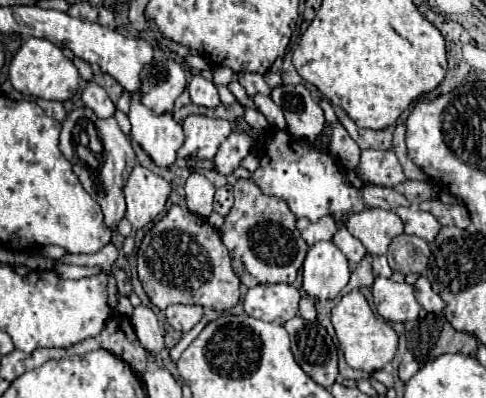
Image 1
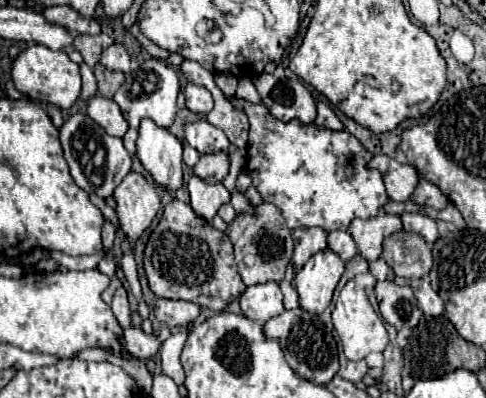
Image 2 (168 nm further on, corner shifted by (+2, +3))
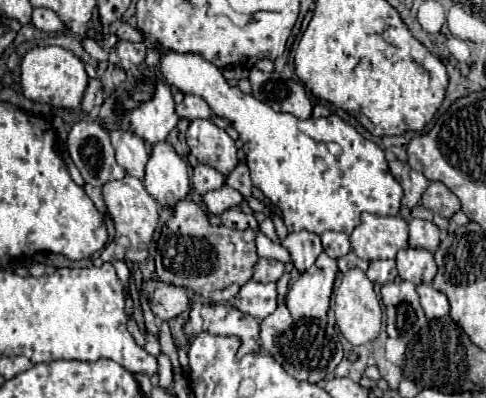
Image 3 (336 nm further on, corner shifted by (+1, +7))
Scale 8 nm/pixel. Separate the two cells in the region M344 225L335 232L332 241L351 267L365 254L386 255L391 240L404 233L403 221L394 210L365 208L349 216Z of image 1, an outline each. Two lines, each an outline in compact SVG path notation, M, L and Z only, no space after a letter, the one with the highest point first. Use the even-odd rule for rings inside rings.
M365 208L349 216L344 225L371 256L386 255L391 240L404 233L403 221L394 210Z
M341 227L341 229L335 232L332 241L335 243L335 246L339 247L343 255L347 257L347 261L349 261L351 267L357 265L364 255L367 254L363 243L356 237L353 237L345 227Z

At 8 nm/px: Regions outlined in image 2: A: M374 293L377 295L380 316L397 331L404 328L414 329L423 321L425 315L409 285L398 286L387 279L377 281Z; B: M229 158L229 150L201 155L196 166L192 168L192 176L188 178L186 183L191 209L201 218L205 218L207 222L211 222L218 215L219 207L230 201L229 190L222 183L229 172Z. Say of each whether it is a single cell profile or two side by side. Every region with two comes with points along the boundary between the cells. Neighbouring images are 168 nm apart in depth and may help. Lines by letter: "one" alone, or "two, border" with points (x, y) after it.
A: one
B: two, border (193, 174), (202, 177), (206, 181), (221, 182)

